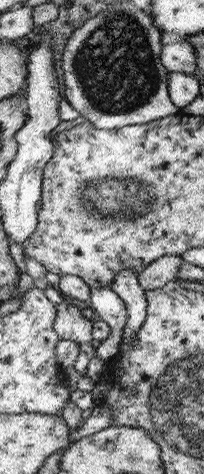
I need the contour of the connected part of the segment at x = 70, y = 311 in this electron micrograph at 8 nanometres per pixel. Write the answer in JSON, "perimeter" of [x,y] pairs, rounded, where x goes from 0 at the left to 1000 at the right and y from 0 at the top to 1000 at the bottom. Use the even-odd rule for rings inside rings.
{"perimeter":[[[304,635],[270,643],[279,652],[279,673],[270,673],[270,694],[304,705],[304,715],[343,715],[373,724],[456,724],[451,677],[431,677],[402,665],[402,646],[324,641]]]}

